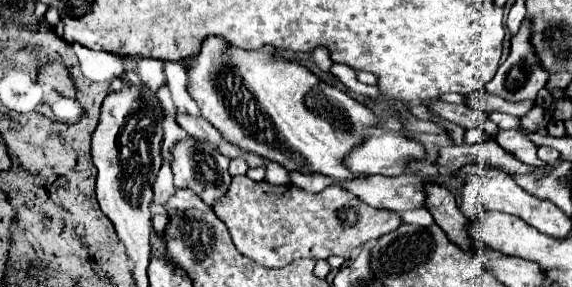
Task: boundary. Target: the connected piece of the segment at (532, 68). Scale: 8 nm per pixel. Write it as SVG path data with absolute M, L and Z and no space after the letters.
M526 17L518 29L518 33L512 37L512 47L510 47L510 55L506 57L506 61L498 67L498 73L494 75L494 79L486 85L488 91L508 99L508 101L524 101L524 99L536 99L538 91L546 85L548 81L548 71L542 67L534 47L532 47L532 17Z

